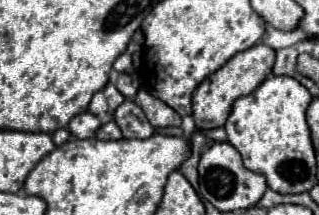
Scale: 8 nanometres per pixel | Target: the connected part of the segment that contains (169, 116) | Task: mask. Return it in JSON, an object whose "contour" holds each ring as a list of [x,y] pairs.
{"contour":[[[139,89],[135,103],[145,111],[149,123],[159,129],[159,127],[179,127],[181,125],[181,117],[163,101],[155,99],[151,93],[147,93],[145,89]]]}

